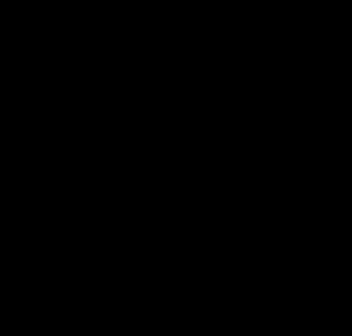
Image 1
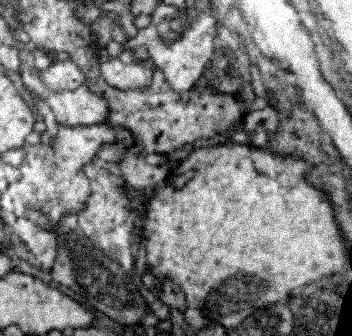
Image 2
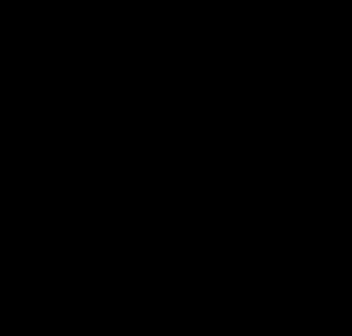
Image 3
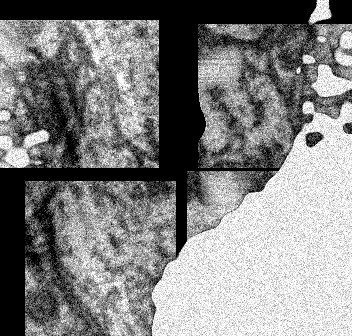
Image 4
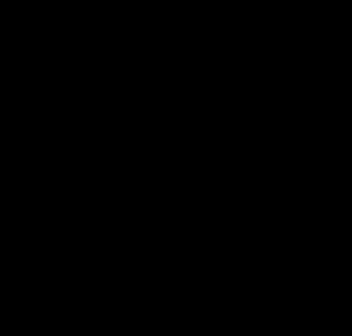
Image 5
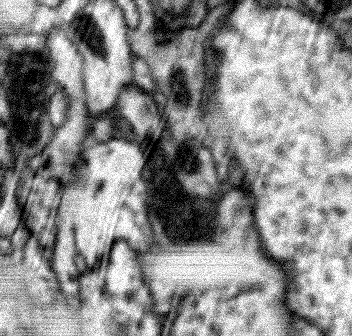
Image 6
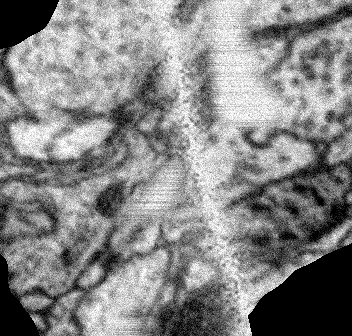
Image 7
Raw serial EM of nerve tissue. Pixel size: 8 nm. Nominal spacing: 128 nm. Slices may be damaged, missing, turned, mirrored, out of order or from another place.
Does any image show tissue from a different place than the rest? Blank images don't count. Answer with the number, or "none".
2

